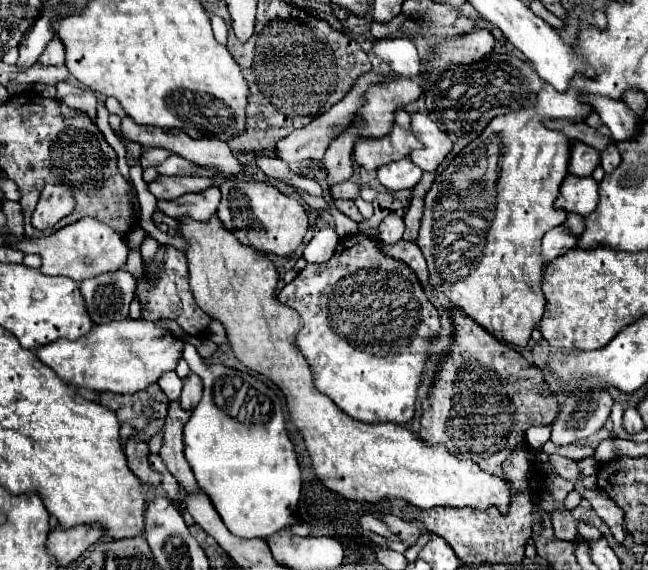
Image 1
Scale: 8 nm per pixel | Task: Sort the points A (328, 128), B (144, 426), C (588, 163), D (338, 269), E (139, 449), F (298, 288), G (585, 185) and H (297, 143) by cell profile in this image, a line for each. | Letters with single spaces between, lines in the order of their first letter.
A H
B
C
D F
E
G

